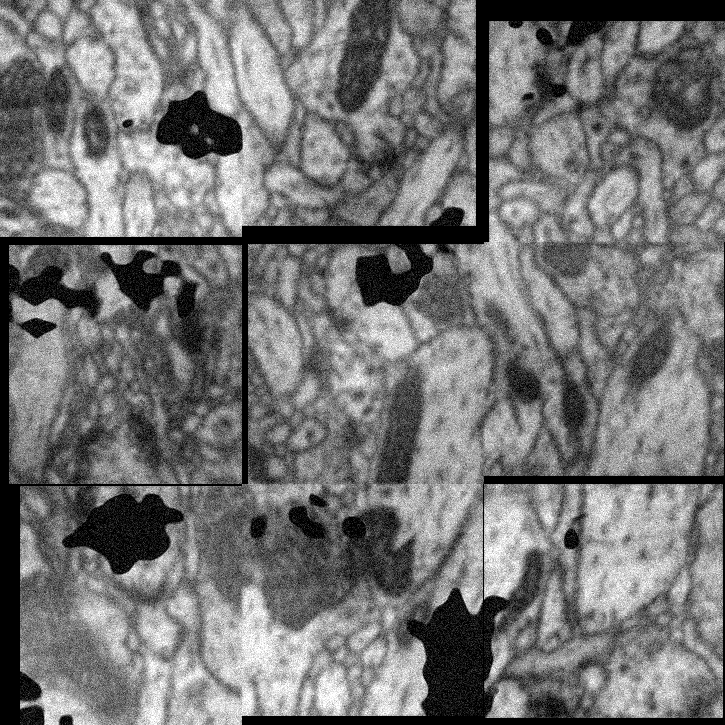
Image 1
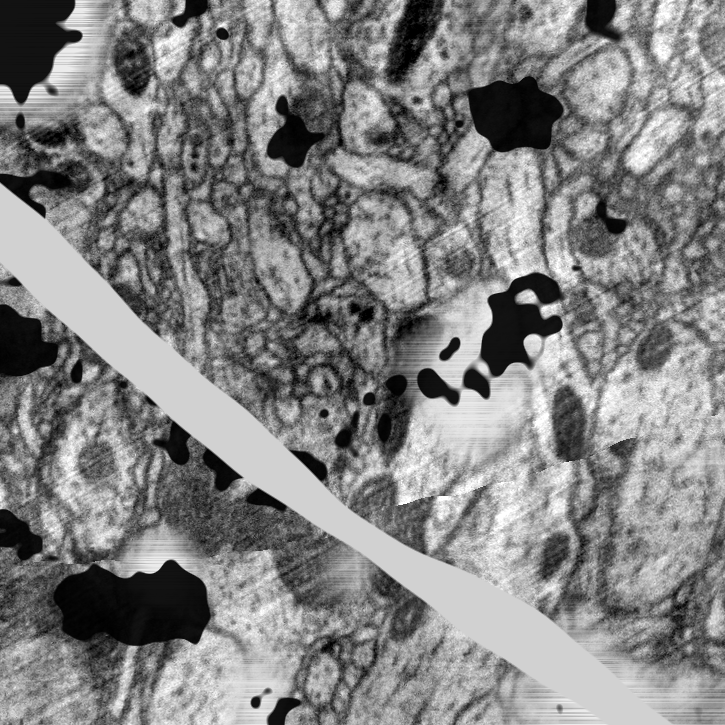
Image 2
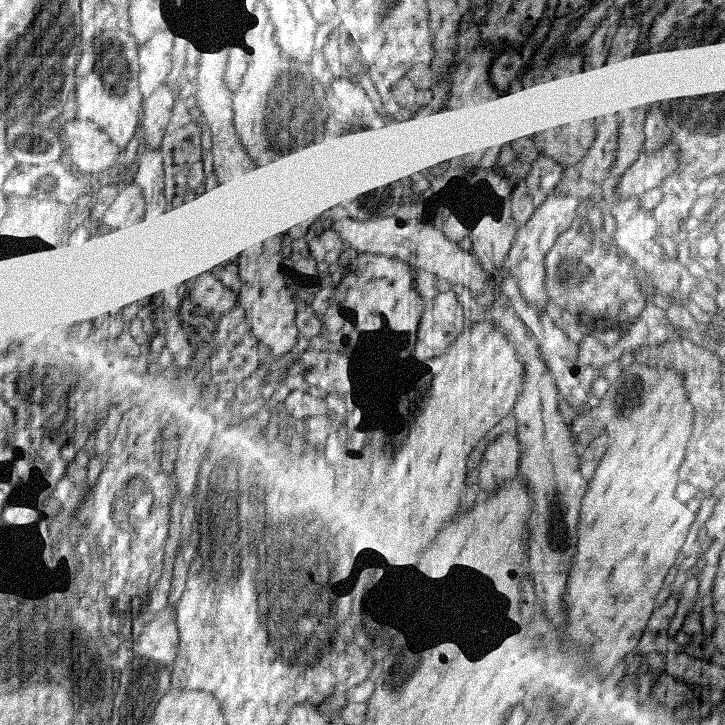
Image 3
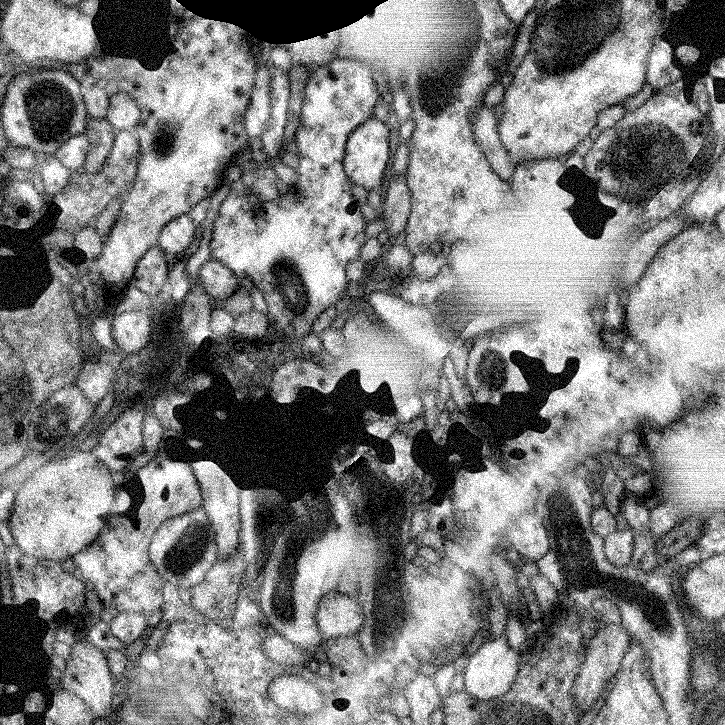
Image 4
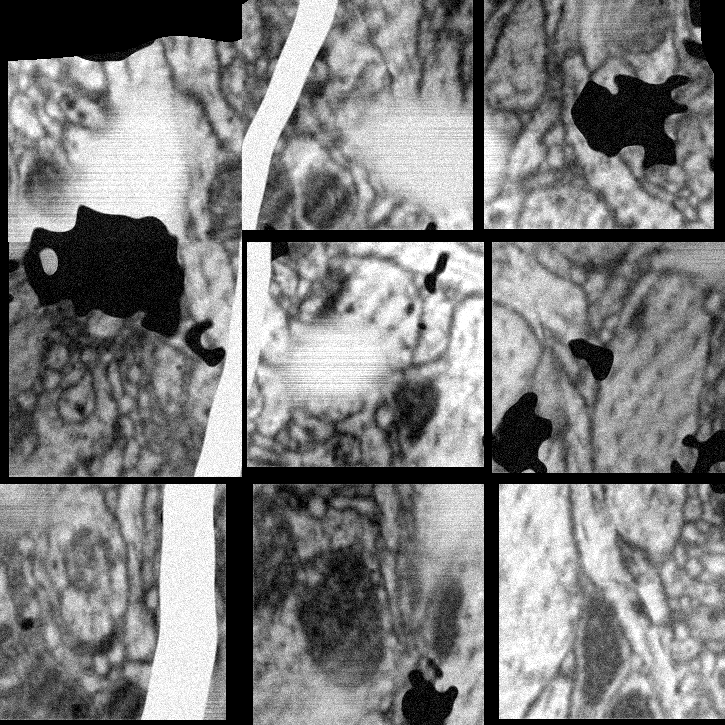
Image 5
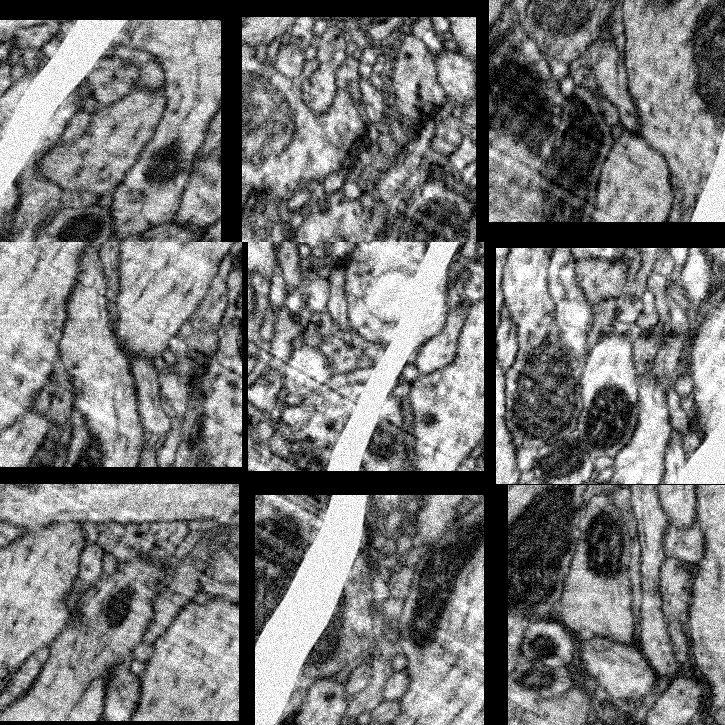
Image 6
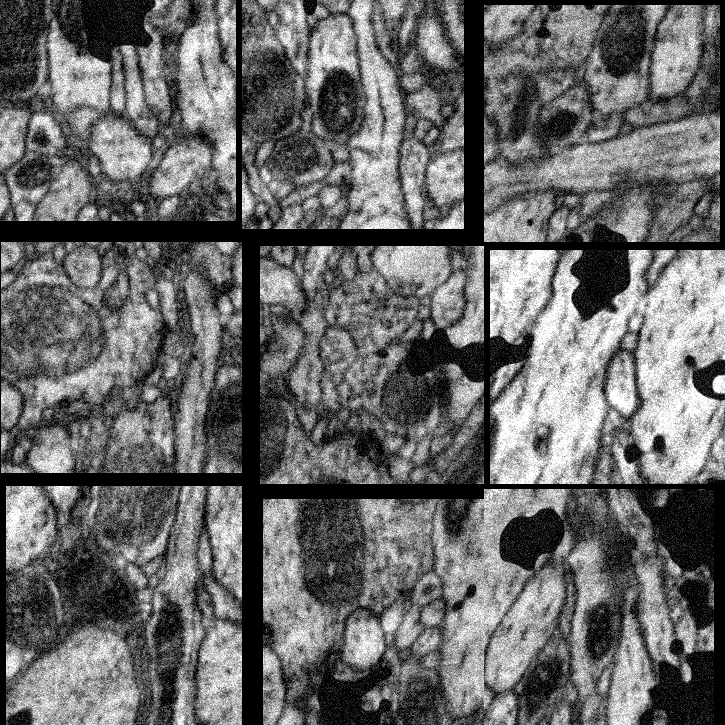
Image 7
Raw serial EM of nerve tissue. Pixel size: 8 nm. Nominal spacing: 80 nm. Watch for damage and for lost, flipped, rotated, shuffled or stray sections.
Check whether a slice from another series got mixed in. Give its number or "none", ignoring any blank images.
4

